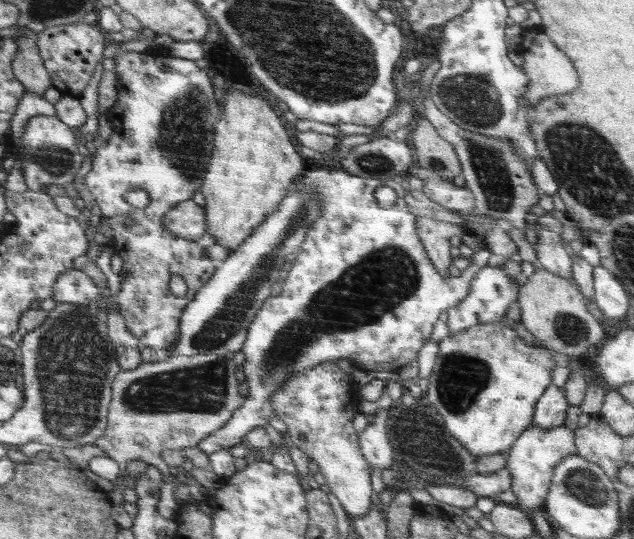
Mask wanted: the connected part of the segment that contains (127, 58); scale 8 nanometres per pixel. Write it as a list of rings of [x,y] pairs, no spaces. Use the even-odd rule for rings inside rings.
[[[159,42],[158,47],[155,47],[154,49],[145,50],[142,53],[127,51],[116,58],[113,71],[117,77],[117,101],[108,113],[108,120],[110,120],[111,124],[113,124],[113,132],[111,133],[105,146],[100,146],[99,149],[92,148],[95,157],[91,158],[91,171],[85,175],[85,186],[87,186],[89,192],[91,192],[91,194],[95,197],[95,200],[101,209],[101,217],[104,219],[104,222],[106,222],[106,224],[108,224],[108,226],[112,229],[111,244],[113,249],[122,257],[122,260],[126,262],[123,264],[120,273],[121,289],[117,295],[109,294],[108,291],[101,292],[100,288],[96,284],[93,284],[93,281],[86,279],[84,273],[80,270],[73,269],[72,271],[63,272],[63,274],[57,278],[54,286],[55,294],[52,295],[53,300],[57,303],[77,303],[81,306],[88,306],[88,304],[94,302],[97,304],[102,317],[108,314],[109,304],[114,302],[117,304],[117,310],[121,313],[121,316],[125,318],[125,326],[129,329],[129,332],[139,339],[141,345],[151,347],[153,350],[156,348],[157,350],[172,350],[172,348],[176,346],[177,342],[179,342],[180,336],[180,319],[181,316],[183,316],[185,308],[187,308],[188,304],[196,298],[196,295],[199,294],[200,288],[203,287],[205,283],[208,283],[209,279],[211,279],[216,272],[212,260],[206,256],[206,249],[196,244],[196,242],[187,240],[183,237],[177,237],[175,233],[169,232],[168,228],[165,227],[165,214],[171,211],[172,208],[179,206],[180,203],[198,197],[200,186],[202,185],[205,172],[210,163],[210,156],[212,155],[214,143],[214,128],[217,121],[221,118],[221,108],[219,108],[219,104],[217,104],[215,90],[213,90],[213,84],[211,84],[211,80],[209,80],[209,76],[207,76],[207,70],[201,70],[201,67],[197,68],[197,64],[195,64],[193,60],[173,56],[167,50],[168,43]],[[134,188],[141,188],[149,195],[150,201],[145,208],[133,207],[126,201],[126,194]],[[173,274],[183,276],[185,284],[187,284],[187,292],[183,297],[176,297],[169,290],[169,280],[171,280],[171,276],[173,276]]]

